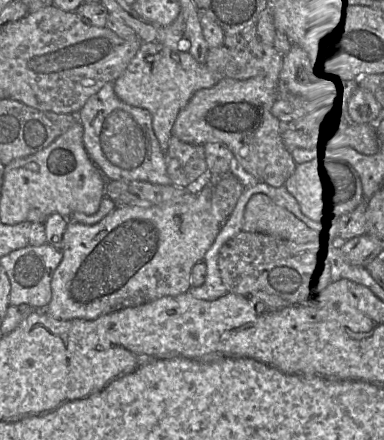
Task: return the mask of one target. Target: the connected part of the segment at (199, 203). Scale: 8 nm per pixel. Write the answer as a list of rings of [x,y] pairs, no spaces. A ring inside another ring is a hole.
[[[207,175],[188,189],[192,200],[150,207],[118,206],[94,225],[68,220],[62,259],[52,276],[52,297],[45,311],[58,320],[95,320],[160,297],[188,292],[192,267],[203,261],[224,220],[215,204],[215,180]]]

